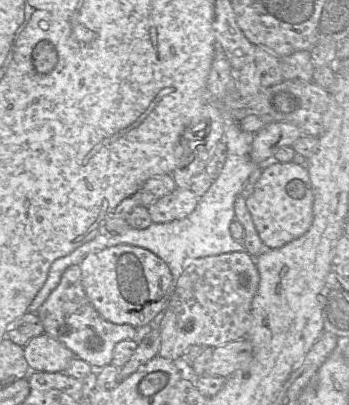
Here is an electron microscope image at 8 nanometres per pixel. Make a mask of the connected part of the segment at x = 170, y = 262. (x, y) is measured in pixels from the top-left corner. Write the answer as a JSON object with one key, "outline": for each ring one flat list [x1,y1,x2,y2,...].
{"outline":[[240,99,240,104,238,105,238,119,236,121,228,122,226,129,225,129,225,143,227,145,227,157,225,160,225,164,219,174,218,178,212,181,212,184,208,191,199,198,199,202,193,212,189,214,187,217,174,220,171,222,166,223,154,223,152,222,147,228,145,229,135,229,130,227,127,231,123,234,106,234,106,233,99,233,96,237,92,240,84,243,83,245,76,248,70,254,60,257,56,259,48,272,47,279,42,286,42,288,38,291,34,299,32,300,31,304,29,305,28,311,32,313,36,313,38,309,42,306,42,304,46,301,49,297,51,292,58,286,61,280,61,276,63,272,72,265,79,265,79,263,84,259,86,255,92,252,97,252,107,247,120,245,120,244,128,244,133,246,138,246,145,248,159,258,161,258,170,268,174,285,175,281,180,277,182,272,191,264,191,262,195,259,207,257,207,256,214,256,220,255,224,253,230,252,243,252,246,251,243,242,236,241,230,233,230,224,235,219,235,211,234,211,234,202,235,199,240,195,245,195,245,186,246,183,252,174,252,172,258,167,250,157,250,150,251,145,254,139,253,133,248,133,243,131,239,126,239,120,244,117,245,115,249,115,245,108,242,105,242,101]]}

